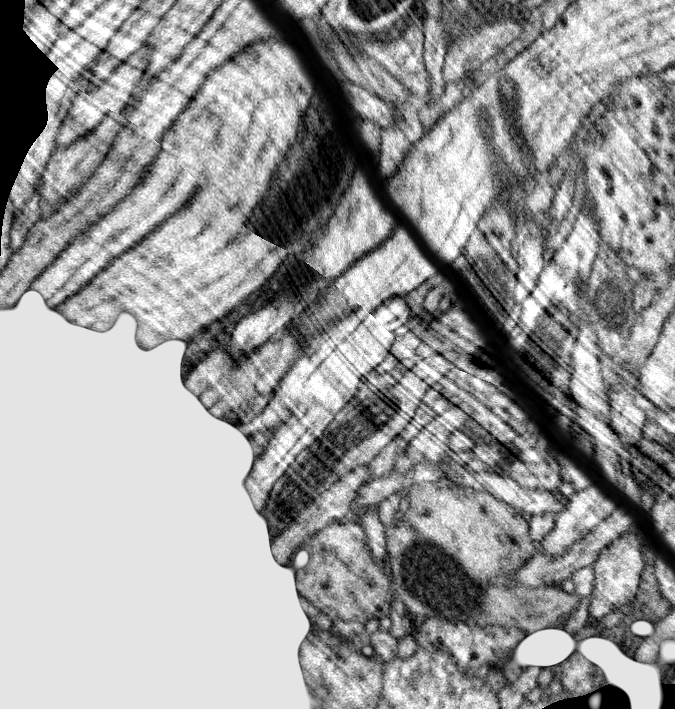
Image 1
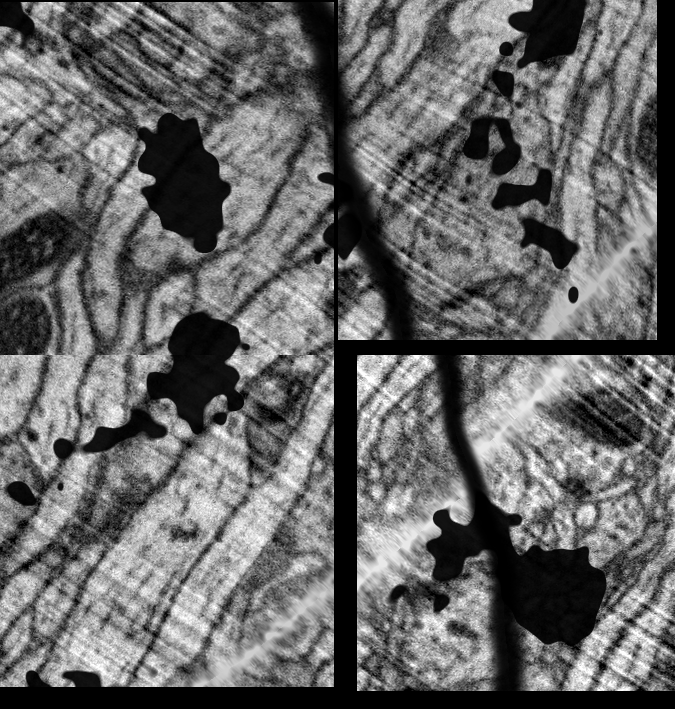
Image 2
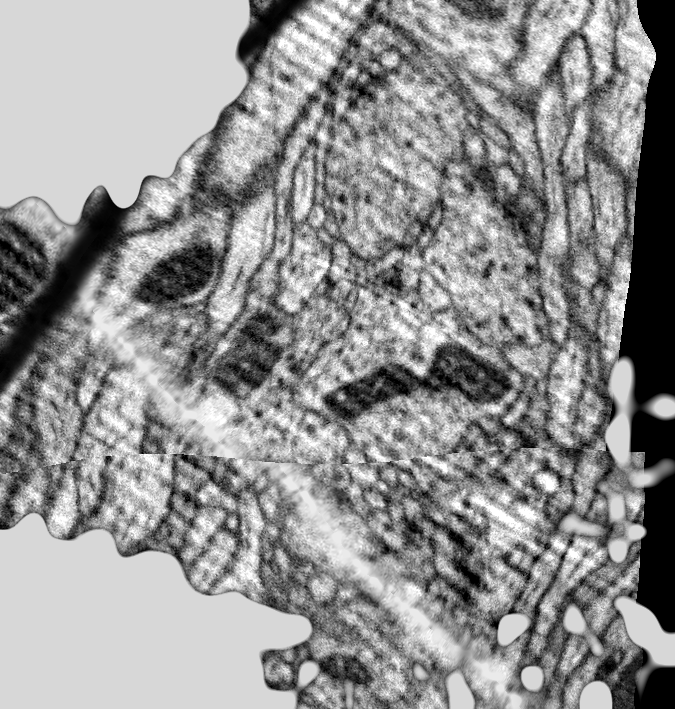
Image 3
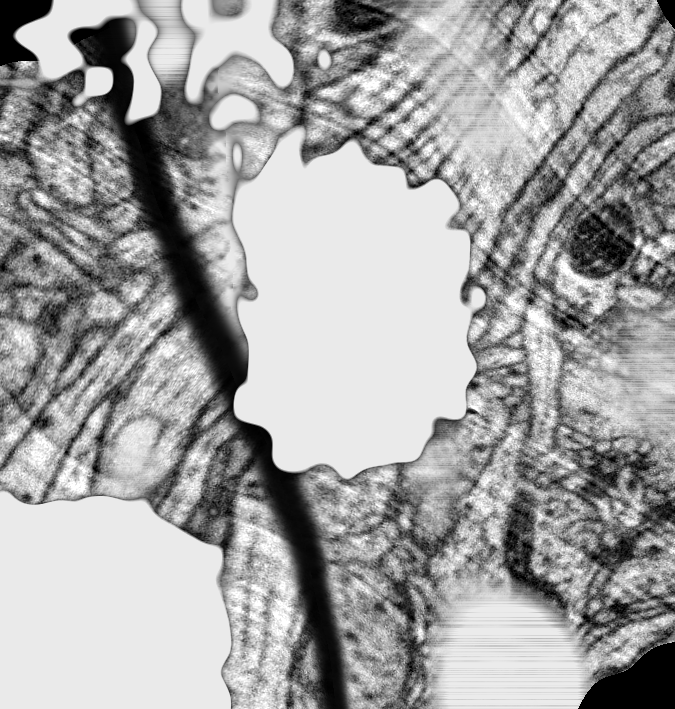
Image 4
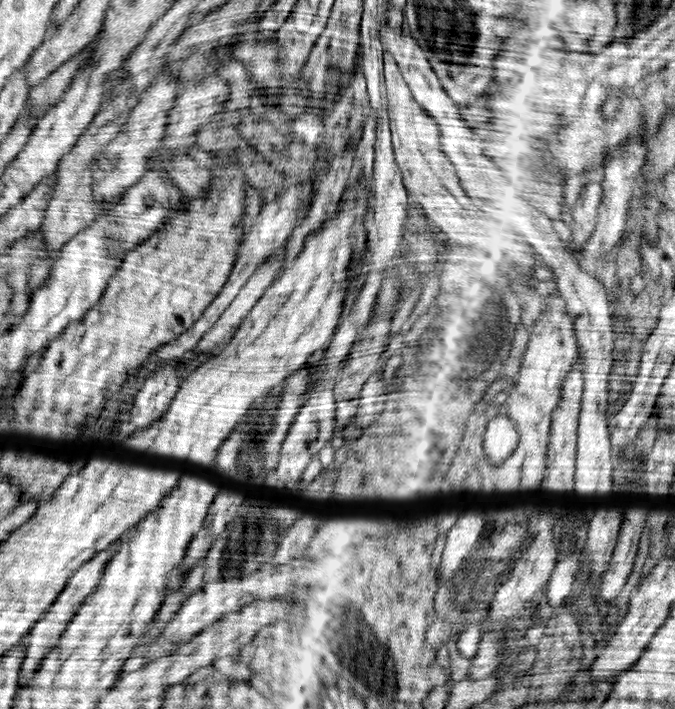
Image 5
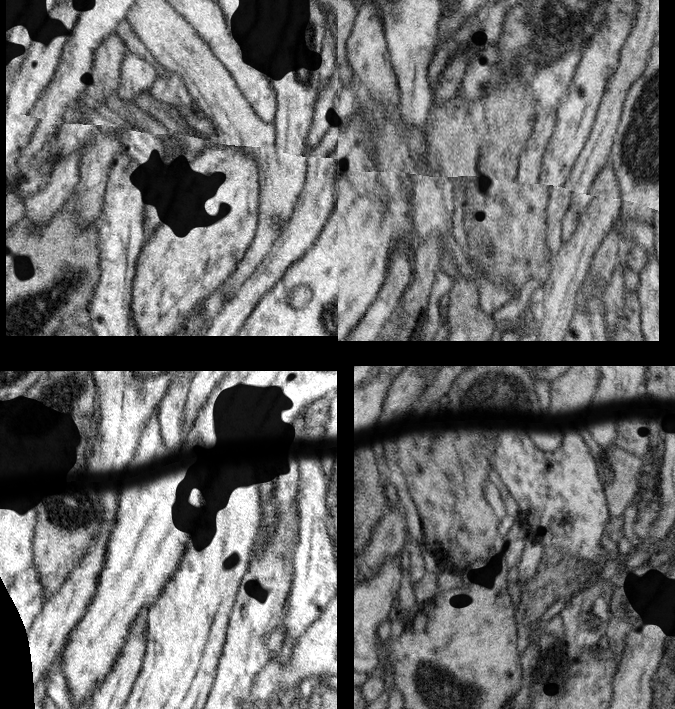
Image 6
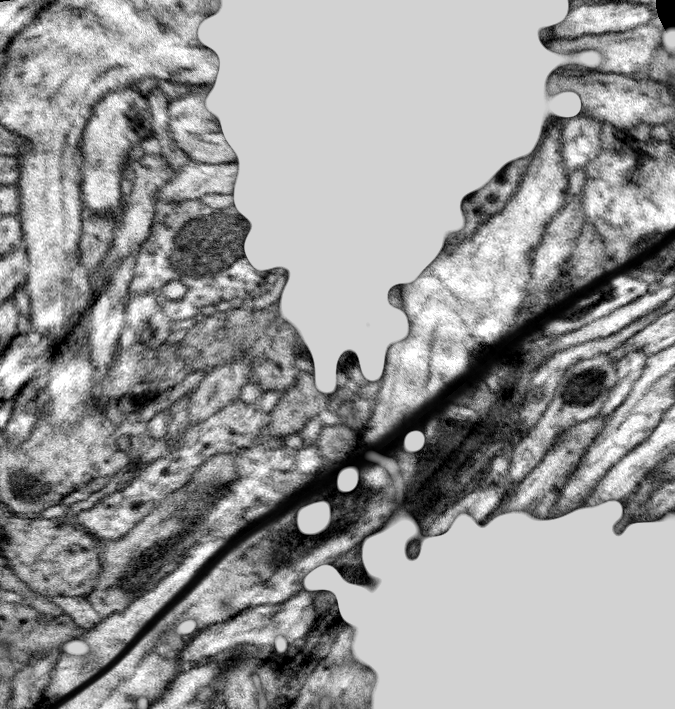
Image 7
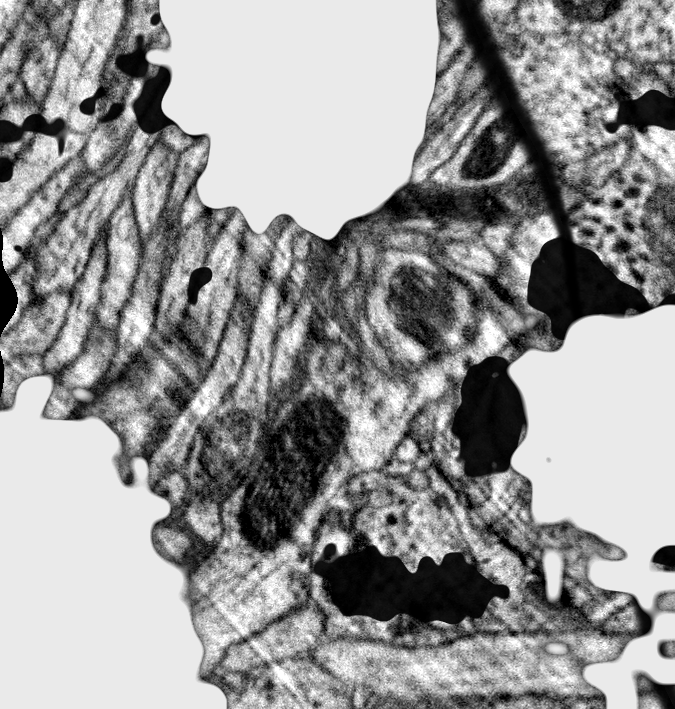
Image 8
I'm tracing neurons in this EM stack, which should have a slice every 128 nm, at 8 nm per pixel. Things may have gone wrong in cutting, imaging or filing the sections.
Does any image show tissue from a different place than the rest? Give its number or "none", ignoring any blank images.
none

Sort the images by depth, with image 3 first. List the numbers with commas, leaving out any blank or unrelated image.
3, 4, 2, 6, 5, 1, 7, 8

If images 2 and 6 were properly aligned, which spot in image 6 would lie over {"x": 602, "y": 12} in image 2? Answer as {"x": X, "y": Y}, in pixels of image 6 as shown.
{"x": 602, "y": 2}

